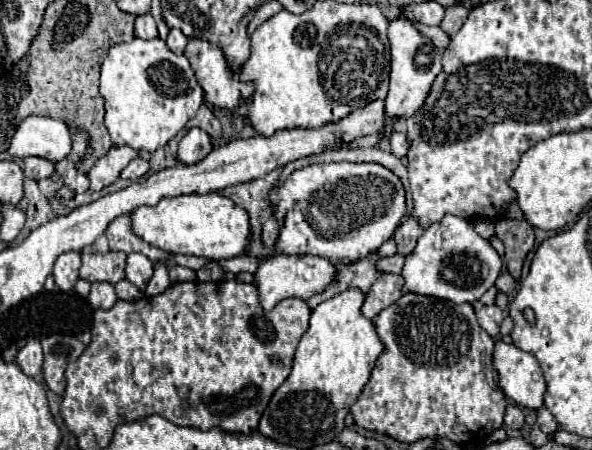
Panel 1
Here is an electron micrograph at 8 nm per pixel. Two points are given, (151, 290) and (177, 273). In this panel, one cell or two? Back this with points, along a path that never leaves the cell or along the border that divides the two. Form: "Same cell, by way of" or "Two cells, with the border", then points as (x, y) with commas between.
Two cells, with the border (169, 268), (168, 275), (169, 278), (172, 280), (172, 283)

